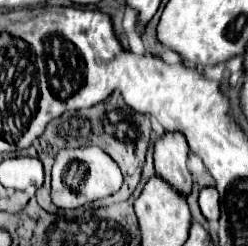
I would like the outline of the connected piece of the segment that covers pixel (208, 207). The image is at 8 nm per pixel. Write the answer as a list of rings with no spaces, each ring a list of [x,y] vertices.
[[[201,189],[201,195],[199,195],[199,207],[201,207],[201,213],[205,215],[207,221],[213,221],[213,219],[219,219],[219,195],[215,189]]]

